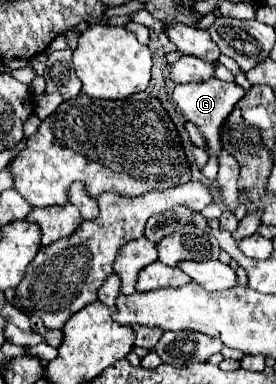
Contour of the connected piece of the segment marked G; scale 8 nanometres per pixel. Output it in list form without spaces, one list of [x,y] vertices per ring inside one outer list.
[[[211,79],[211,81],[203,81],[203,83],[185,83],[185,85],[175,85],[173,93],[171,93],[171,99],[173,103],[181,109],[183,117],[197,125],[197,129],[201,131],[207,147],[209,147],[209,153],[213,157],[219,159],[219,153],[221,153],[221,127],[227,119],[227,113],[231,113],[231,109],[235,107],[235,103],[245,95],[245,91],[237,85],[237,83],[227,83],[227,81],[219,81],[219,79]]]

